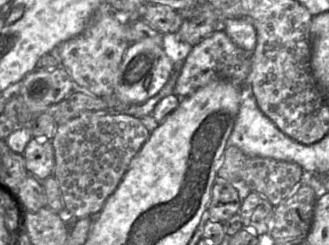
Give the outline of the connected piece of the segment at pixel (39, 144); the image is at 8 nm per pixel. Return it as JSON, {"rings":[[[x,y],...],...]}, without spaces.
{"rings":[[[32,138],[23,153],[29,174],[43,181],[53,175],[54,149],[51,140]]]}

